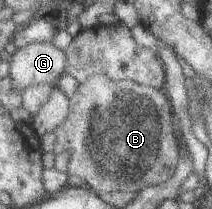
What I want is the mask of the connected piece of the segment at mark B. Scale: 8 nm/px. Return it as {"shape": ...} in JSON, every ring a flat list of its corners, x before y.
{"shape":[[93,75,80,83,77,94,71,98,69,118,57,128,55,135,55,154,70,154,68,172,84,178,97,192,140,192,151,185,170,181,182,157,181,134,168,90,133,79,117,81,105,75]]}

